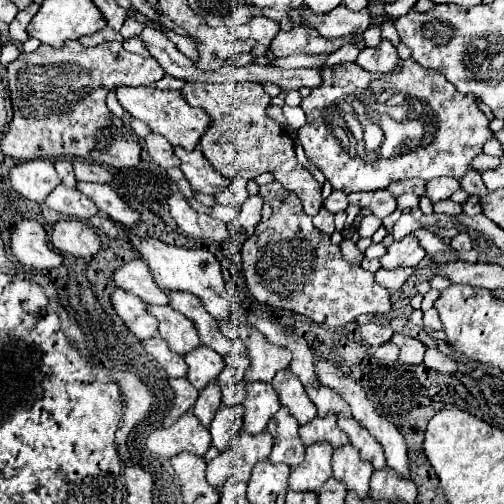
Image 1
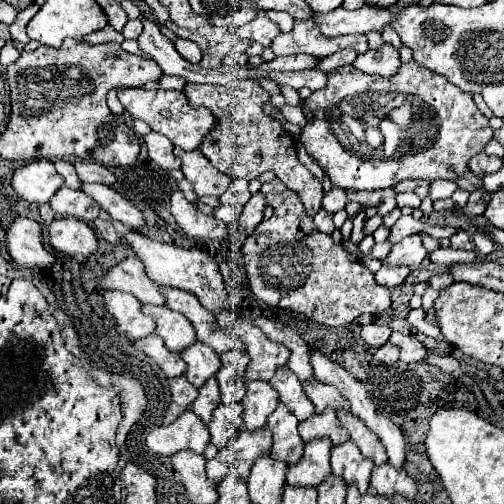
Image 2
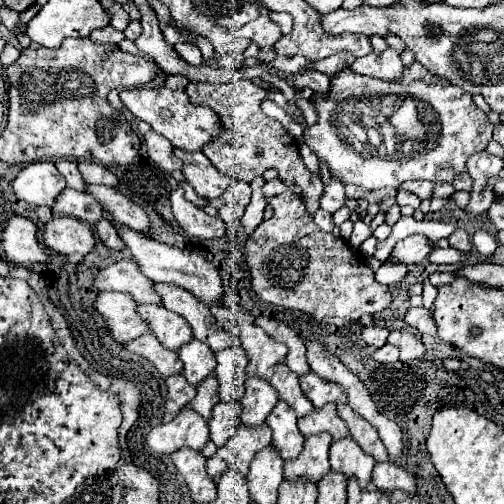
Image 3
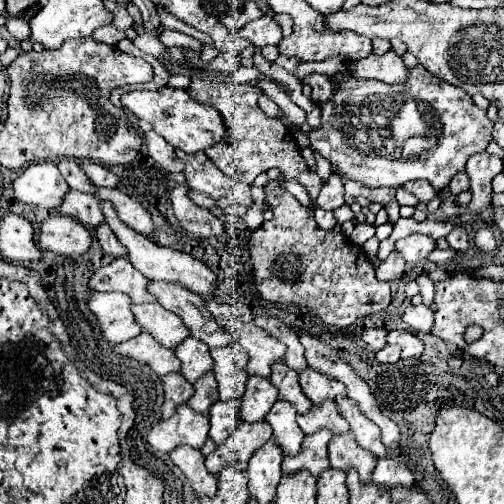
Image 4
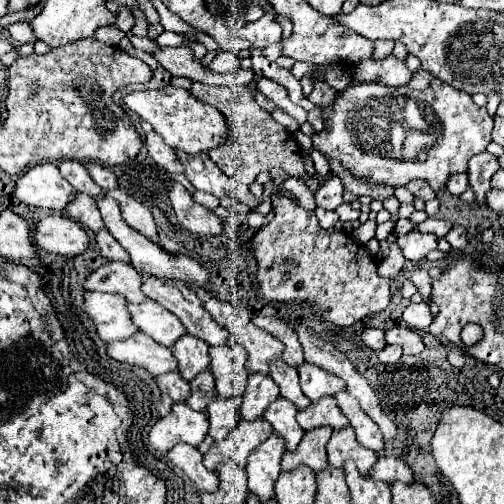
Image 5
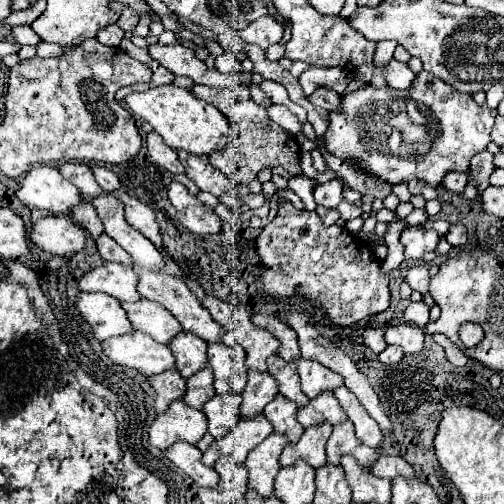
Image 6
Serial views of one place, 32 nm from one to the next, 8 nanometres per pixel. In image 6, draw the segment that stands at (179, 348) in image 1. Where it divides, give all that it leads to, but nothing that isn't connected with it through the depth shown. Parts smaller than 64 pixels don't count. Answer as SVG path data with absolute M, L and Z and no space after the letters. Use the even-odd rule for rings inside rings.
M150 300L140 302L124 302L124 310L128 312L128 318L134 326L134 330L140 330L154 338L160 344L168 346L168 340L176 336L176 332L184 330L180 328L180 322L166 310L156 306Z

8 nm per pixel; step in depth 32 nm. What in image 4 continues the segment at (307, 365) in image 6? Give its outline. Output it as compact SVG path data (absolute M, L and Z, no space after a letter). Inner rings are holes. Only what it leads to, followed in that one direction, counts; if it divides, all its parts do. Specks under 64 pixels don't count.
M306 368L300 372L300 386L302 392L312 400L312 404L322 404L324 400L336 400L338 396L346 394L346 388L342 382L332 380L312 368Z

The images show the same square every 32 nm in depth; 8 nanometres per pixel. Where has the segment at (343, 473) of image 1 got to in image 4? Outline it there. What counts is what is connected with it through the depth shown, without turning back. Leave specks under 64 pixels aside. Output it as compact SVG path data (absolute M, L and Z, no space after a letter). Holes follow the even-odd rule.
M350 432L342 436L334 436L330 440L328 458L330 458L330 466L342 472L348 472L348 468L354 468L362 482L370 480L372 468L376 466L376 458L364 448L360 448Z

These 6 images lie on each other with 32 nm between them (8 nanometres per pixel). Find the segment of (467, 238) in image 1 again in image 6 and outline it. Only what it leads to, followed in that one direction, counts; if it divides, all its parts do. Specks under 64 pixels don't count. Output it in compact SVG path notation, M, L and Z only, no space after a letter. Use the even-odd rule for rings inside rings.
M454 224L450 226L448 234L446 234L446 240L454 246L454 248L464 248L466 244L466 228L462 224Z

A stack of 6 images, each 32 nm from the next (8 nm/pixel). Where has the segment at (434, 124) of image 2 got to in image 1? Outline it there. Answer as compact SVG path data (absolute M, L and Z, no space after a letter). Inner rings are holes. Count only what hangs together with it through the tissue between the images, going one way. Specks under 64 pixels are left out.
M412 58L400 60L396 72L390 72L388 76L380 72L364 72L356 62L320 68L320 76L320 88L314 88L310 96L302 98L306 124L296 132L296 138L310 164L326 176L334 190L342 190L344 194L382 190L390 182L404 178L462 178L466 172L474 170L472 160L482 152L484 142L492 136L488 118L480 110L476 96L460 94L440 72L422 68Z

